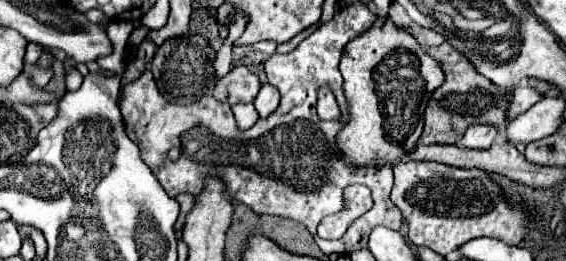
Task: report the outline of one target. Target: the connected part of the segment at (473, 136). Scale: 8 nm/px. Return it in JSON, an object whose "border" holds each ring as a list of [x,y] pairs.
{"border":[[[472,124],[466,128],[464,136],[458,140],[456,146],[460,148],[472,148],[472,150],[484,150],[488,148],[498,136],[498,128],[492,124]]]}

